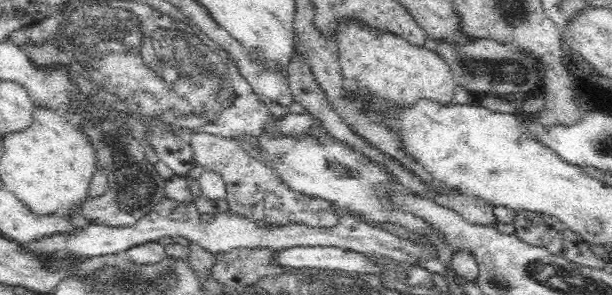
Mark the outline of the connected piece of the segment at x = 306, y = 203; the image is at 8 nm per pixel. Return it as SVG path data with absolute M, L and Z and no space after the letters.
M197 131L187 137L195 154L195 162L203 169L221 174L227 188L228 210L236 211L250 220L260 220L268 224L300 222L308 226L333 226L338 223L338 213L332 203L285 187L282 181L275 177L272 169L241 149L238 143Z

